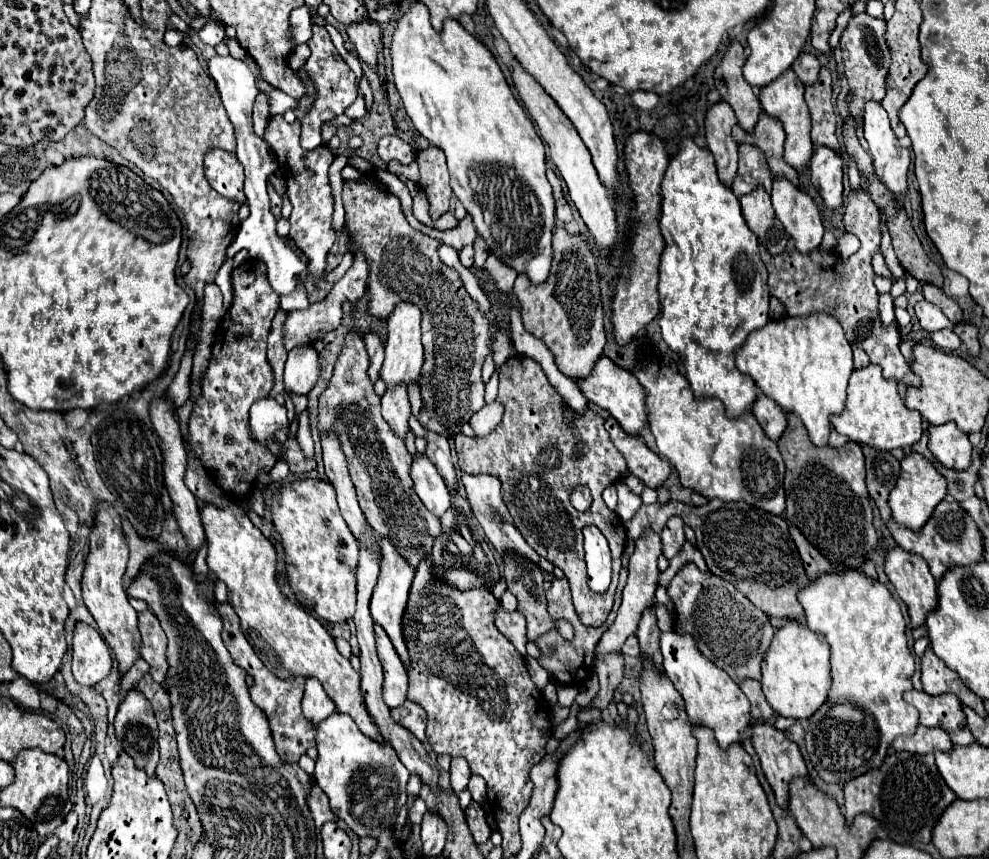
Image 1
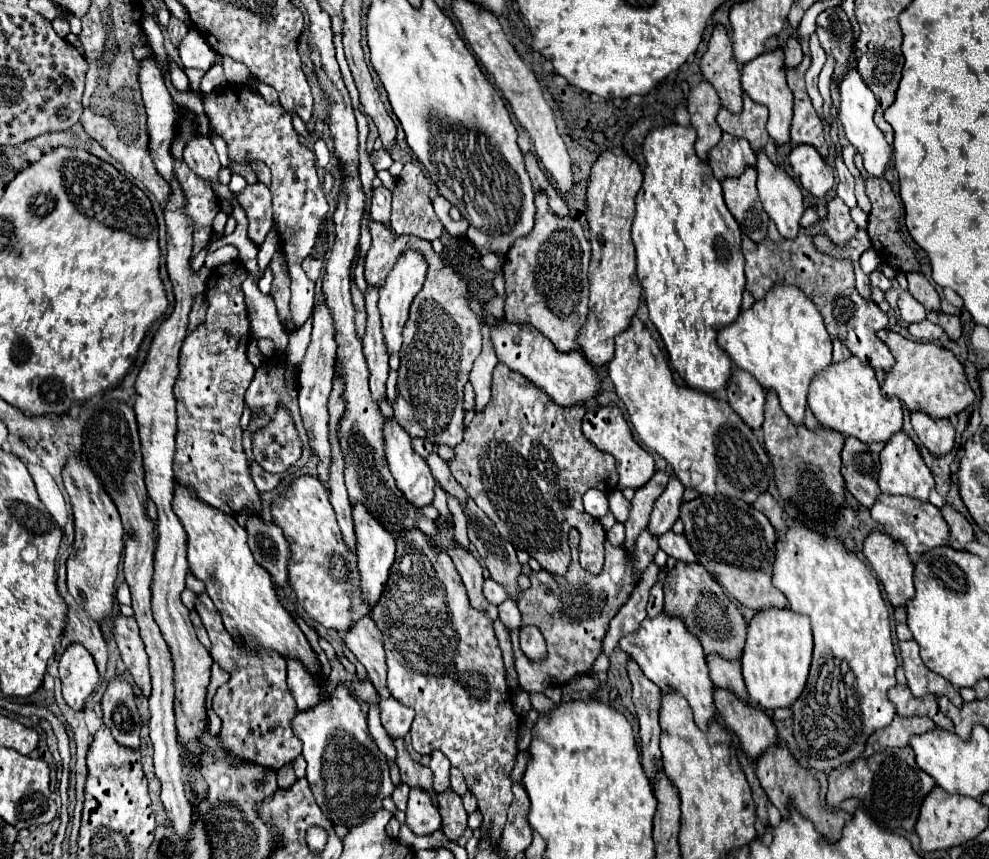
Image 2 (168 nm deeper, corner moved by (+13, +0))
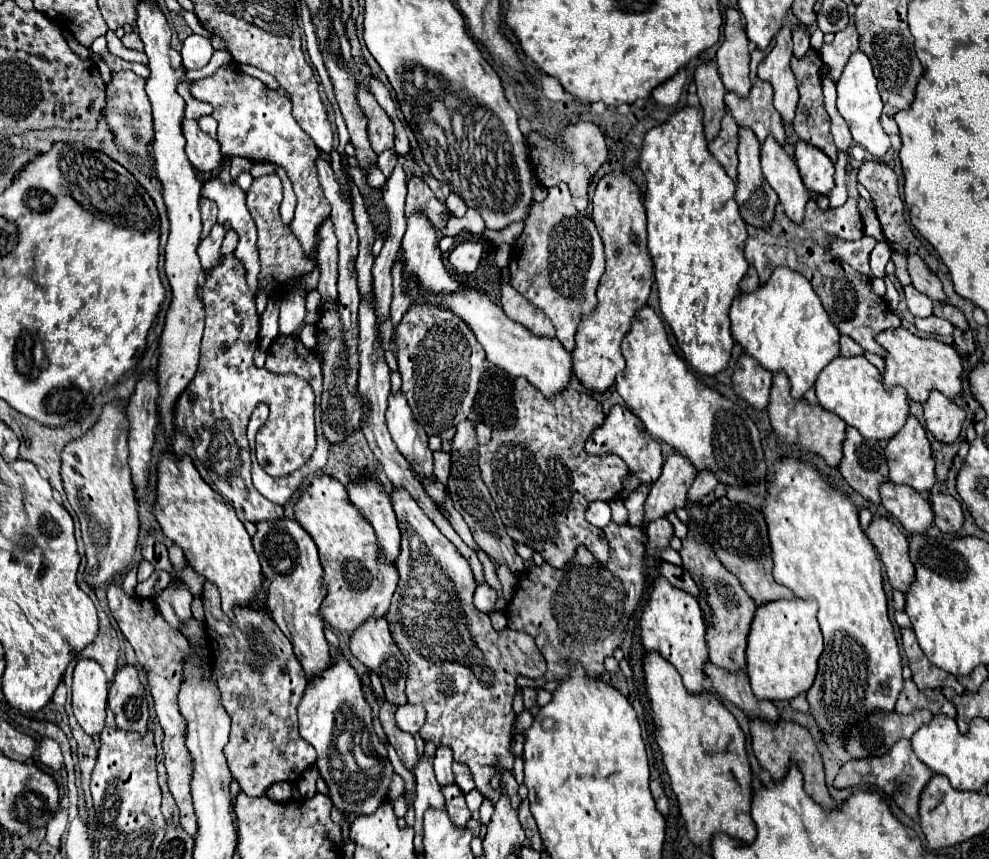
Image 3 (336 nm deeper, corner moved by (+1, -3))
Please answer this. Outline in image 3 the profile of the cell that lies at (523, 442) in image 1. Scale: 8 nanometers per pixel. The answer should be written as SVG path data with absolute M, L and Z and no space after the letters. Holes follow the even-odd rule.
M518 377L518 379L514 381L514 405L516 405L516 423L514 423L512 427L494 429L494 431L492 431L492 441L490 441L488 445L482 445L482 447L480 447L480 471L482 471L482 479L484 479L484 483L488 485L492 499L496 501L498 513L500 513L504 525L506 525L508 535L514 539L514 543L524 543L524 545L528 545L530 549L538 551L538 553L544 557L544 561L550 563L550 565L556 567L556 569L562 569L562 567L574 557L574 551L576 551L578 545L586 545L596 557L600 557L600 561L608 561L608 543L606 543L606 537L604 537L604 533L602 533L598 527L592 527L592 525L584 519L584 511L586 511L588 503L592 503L592 501L596 501L596 499L600 499L600 501L612 501L612 499L616 499L616 497L620 495L620 491L622 491L622 481L624 481L624 477L628 475L628 465L626 465L618 455L614 455L614 453L610 453L610 455L588 455L588 453L584 451L586 439L592 435L594 429L598 429L598 427L604 423L602 405L600 405L592 395L580 393L580 391L576 391L576 389L572 389L572 387L570 387L570 389L562 389L560 393L556 393L556 395L552 395L552 397L544 397L544 395L542 395L532 383L528 383L524 377Z

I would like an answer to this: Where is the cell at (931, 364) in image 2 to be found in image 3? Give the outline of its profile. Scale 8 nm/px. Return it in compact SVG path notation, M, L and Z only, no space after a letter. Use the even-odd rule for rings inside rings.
M904 327L886 329L876 335L876 341L886 349L882 381L888 389L894 385L902 385L908 397L918 403L924 403L932 389L938 389L948 399L954 399L956 395L962 393L962 381L960 381L962 361L952 345L940 343L930 337L924 337L924 339L916 337L914 333L910 333Z

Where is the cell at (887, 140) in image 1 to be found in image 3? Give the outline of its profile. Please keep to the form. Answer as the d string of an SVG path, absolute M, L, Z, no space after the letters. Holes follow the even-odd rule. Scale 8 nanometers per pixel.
M860 49L856 53L852 53L852 57L844 65L844 71L838 79L838 105L836 107L848 123L850 133L854 137L854 143L864 147L874 157L882 159L886 155L886 151L890 149L890 139L880 125L882 99L880 99L880 93L876 89L876 77L872 75L872 63L868 61L868 57Z

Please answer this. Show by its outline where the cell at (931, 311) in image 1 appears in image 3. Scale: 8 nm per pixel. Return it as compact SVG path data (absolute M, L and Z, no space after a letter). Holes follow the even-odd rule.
M912 285L904 287L904 293L906 293L906 303L908 303L908 311L914 315L914 317L928 317L932 315L932 301L920 293L918 289L914 289Z

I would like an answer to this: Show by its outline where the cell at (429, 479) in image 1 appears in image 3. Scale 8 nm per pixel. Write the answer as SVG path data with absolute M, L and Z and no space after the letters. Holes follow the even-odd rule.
M402 391L390 393L386 421L388 421L388 429L390 429L390 435L392 435L398 451L408 461L412 461L414 471L424 477L434 477L428 435L424 433L422 425L414 419Z

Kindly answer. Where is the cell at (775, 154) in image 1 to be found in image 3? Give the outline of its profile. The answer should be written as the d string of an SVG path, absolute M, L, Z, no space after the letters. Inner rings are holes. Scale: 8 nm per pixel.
M773 38L770 45L763 51L754 49L754 45L750 45L752 89L750 89L748 97L738 97L732 91L728 91L724 97L734 119L738 121L738 125L750 127L756 133L760 143L764 143L764 139L768 135L774 135L780 143L784 143L784 123L782 123L780 113L772 105L772 85L758 79L758 75L756 75L756 65L768 55L775 43L775 38Z

